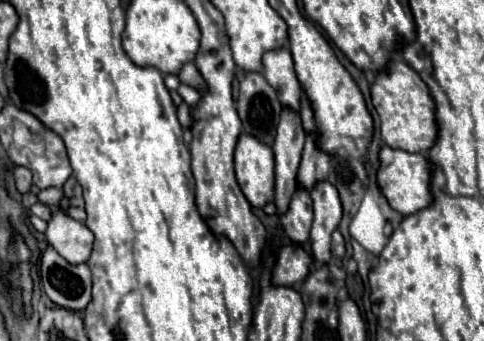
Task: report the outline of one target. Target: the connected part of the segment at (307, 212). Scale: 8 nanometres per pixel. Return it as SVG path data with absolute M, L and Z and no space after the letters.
M296 190L286 214L280 216L286 236L294 244L306 244L312 226L312 200L306 190Z

